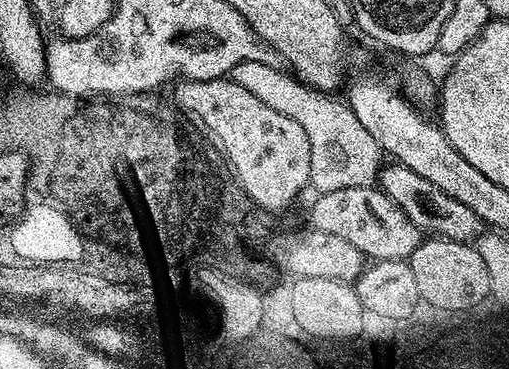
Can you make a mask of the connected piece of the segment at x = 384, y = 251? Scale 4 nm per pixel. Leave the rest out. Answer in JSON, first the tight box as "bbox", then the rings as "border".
{"bbox":[309,187,425,261],"border":[[[378,187],[333,190],[332,193],[316,195],[314,199],[315,205],[311,208],[311,220],[309,220],[310,227],[330,236],[345,238],[345,242],[357,246],[357,250],[361,250],[364,257],[370,258],[372,261],[410,261],[413,250],[417,250],[417,246],[425,239],[424,233],[407,217],[405,210],[401,210],[401,206],[394,204]]]}

